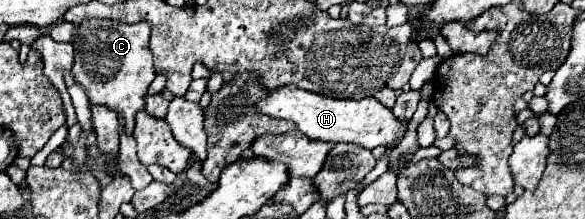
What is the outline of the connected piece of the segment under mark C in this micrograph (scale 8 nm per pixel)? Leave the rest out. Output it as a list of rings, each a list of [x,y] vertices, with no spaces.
[[[84,19],[82,25],[78,25],[72,39],[74,45],[72,75],[76,83],[86,91],[90,105],[104,105],[124,119],[126,135],[132,133],[134,115],[144,109],[146,89],[156,77],[148,39],[150,25],[146,21],[126,25],[108,19]]]

